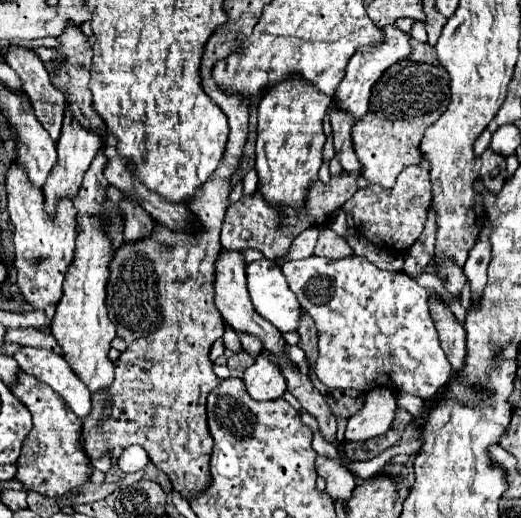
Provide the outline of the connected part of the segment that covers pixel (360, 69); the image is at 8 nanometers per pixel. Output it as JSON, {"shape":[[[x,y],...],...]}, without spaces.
{"shape":[[[395,25],[385,27],[383,33],[385,33],[385,39],[383,39],[381,45],[377,45],[377,47],[369,47],[369,45],[367,47],[359,47],[359,51],[351,57],[351,61],[347,65],[347,73],[345,73],[343,83],[337,87],[337,93],[335,93],[337,107],[341,107],[347,113],[353,113],[355,119],[361,119],[361,115],[367,113],[371,87],[379,81],[383,71],[387,71],[393,63],[397,63],[401,59],[407,59],[409,53],[411,53],[411,37],[407,33],[403,33]]]}

